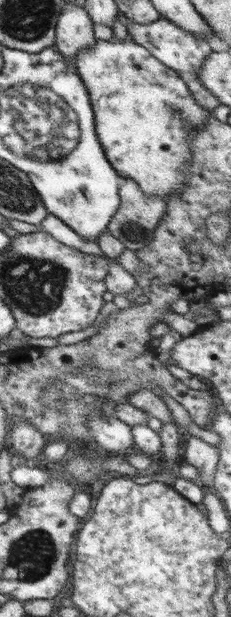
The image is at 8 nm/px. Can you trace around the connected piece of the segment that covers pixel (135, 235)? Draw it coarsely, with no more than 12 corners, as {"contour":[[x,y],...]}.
{"contour":[[124,180],[108,231],[127,249],[151,243],[167,201]]}

